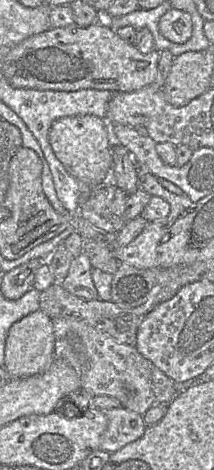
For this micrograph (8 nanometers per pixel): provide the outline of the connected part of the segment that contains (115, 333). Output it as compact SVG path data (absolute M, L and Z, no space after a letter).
M54 283L40 293L39 306L40 310L51 319L60 317L75 317L85 321L107 335L110 335L119 343L135 346L138 329L146 315L160 303L171 299L178 291L177 289L160 291L162 288L164 287L154 287L150 291L146 302L141 306L127 308L122 307L112 301L102 301L100 299L85 300L65 290L60 283Z

